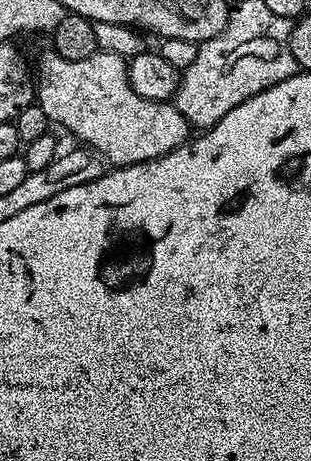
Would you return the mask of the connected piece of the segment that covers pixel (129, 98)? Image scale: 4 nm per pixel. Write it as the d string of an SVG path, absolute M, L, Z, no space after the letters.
M46 48L37 66L35 62L35 102L47 112L50 123L57 125L58 122L63 129L70 130L81 141L78 143L96 152L106 163L113 162L109 164L114 167L155 160L182 146L191 134L189 121L177 111L176 105L139 96L129 83L128 61L106 50L98 50L87 56L87 60L63 60L56 50Z

